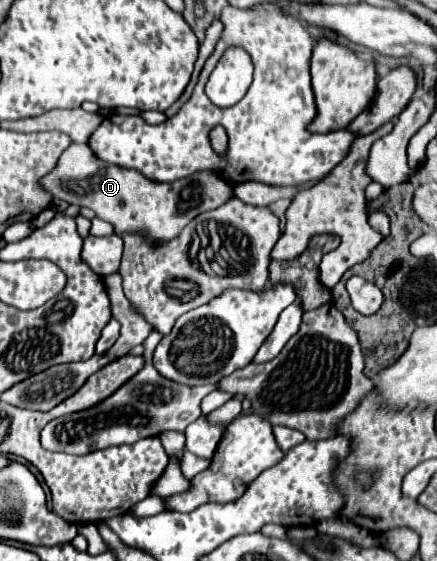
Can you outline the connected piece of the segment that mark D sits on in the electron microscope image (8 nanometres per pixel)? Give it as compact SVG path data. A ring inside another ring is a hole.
M77 143L63 151L55 169L49 171L39 185L59 187L65 191L67 203L93 209L99 219L113 225L115 235L123 237L123 233L143 233L151 243L175 239L199 213L213 211L231 199L231 187L211 171L195 173L175 183L155 183L133 169L99 161L87 145Z

